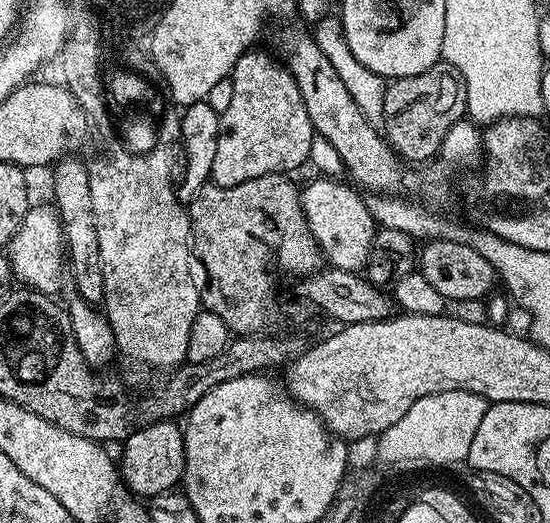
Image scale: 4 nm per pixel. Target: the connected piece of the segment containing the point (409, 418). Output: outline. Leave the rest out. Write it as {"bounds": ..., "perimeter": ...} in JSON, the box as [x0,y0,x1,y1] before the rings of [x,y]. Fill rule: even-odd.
{"bounds":[379,390,487,466],"perimeter":[[[451,390],[436,392],[430,396],[419,398],[395,426],[382,432],[379,437],[379,452],[385,464],[392,466],[398,458],[406,456],[422,456],[427,460],[450,460],[453,466],[460,465],[463,458],[469,455],[469,440],[475,438],[475,430],[479,430],[479,422],[483,422],[483,414],[487,401],[479,394]]]}

